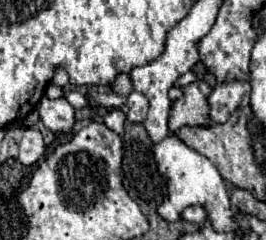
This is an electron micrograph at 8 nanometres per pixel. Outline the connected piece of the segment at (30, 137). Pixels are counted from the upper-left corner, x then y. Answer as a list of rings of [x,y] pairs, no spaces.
[[[24,129],[24,137],[20,141],[20,157],[18,161],[22,165],[34,165],[44,153],[44,141],[42,141],[42,133],[36,129]]]

